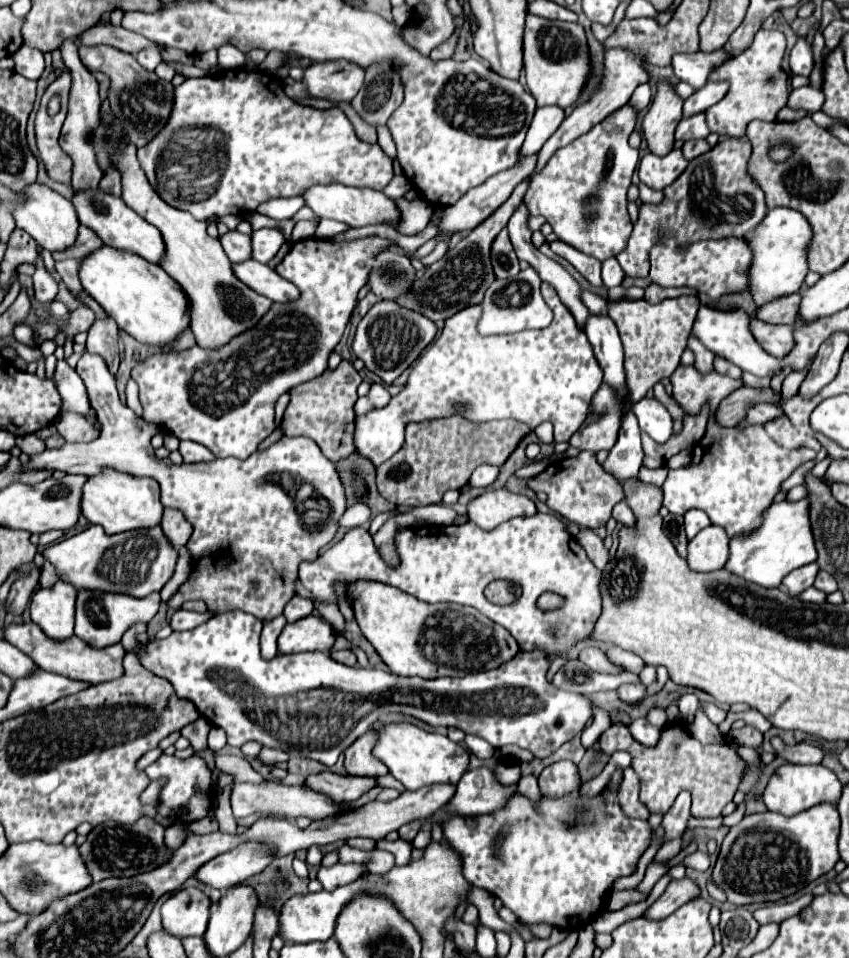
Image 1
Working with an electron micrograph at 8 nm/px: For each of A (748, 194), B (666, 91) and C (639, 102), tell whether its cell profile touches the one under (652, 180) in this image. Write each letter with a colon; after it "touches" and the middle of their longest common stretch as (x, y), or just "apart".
A: touches (677, 177)
B: touches (661, 155)
C: apart

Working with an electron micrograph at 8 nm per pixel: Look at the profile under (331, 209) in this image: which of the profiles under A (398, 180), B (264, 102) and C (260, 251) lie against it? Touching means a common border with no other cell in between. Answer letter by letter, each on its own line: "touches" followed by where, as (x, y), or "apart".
A: touches (387, 195)
B: touches (343, 184)
C: apart

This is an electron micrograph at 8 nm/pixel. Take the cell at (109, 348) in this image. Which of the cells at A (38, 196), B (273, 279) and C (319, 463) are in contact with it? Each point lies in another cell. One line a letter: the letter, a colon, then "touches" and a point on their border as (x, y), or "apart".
A: apart
B: apart
C: touches (104, 361)

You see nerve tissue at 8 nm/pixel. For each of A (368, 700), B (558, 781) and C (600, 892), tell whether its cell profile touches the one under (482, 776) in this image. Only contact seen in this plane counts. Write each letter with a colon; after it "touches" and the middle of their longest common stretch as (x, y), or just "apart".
A: apart
B: apart
C: touches (496, 809)

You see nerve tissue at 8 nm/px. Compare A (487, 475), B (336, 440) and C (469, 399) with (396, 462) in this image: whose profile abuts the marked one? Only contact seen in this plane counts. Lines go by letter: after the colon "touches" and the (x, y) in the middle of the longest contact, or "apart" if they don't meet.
A: touches (479, 465)
B: apart
C: touches (449, 417)

